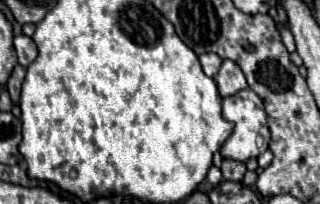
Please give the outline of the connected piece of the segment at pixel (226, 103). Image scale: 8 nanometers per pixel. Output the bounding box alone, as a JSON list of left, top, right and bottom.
[221,89,269,161]

